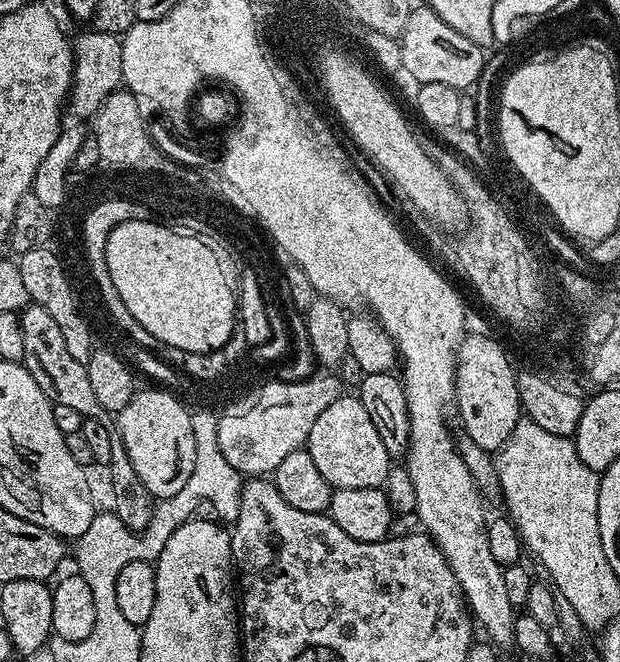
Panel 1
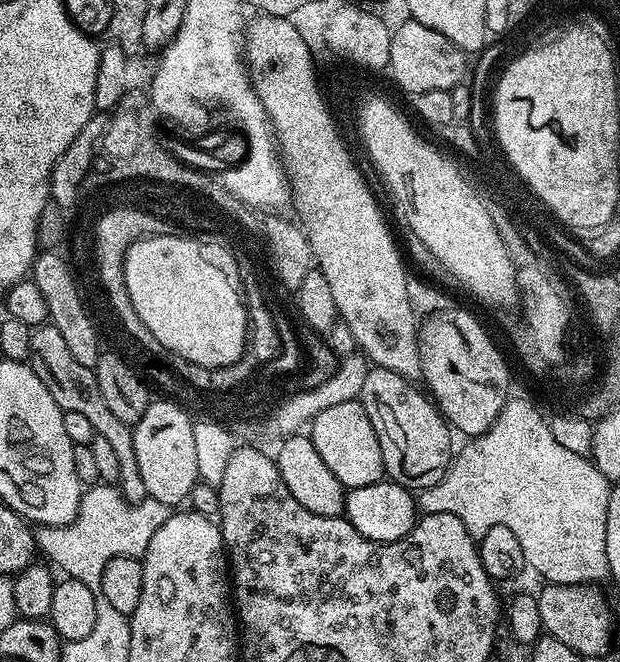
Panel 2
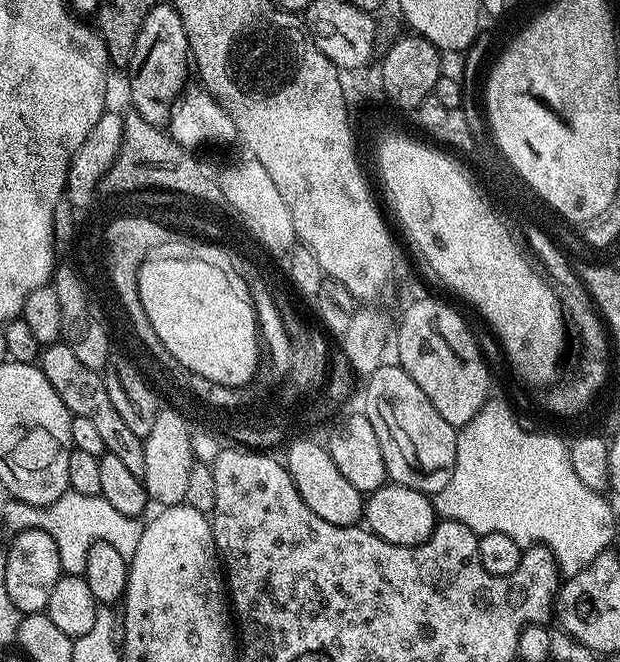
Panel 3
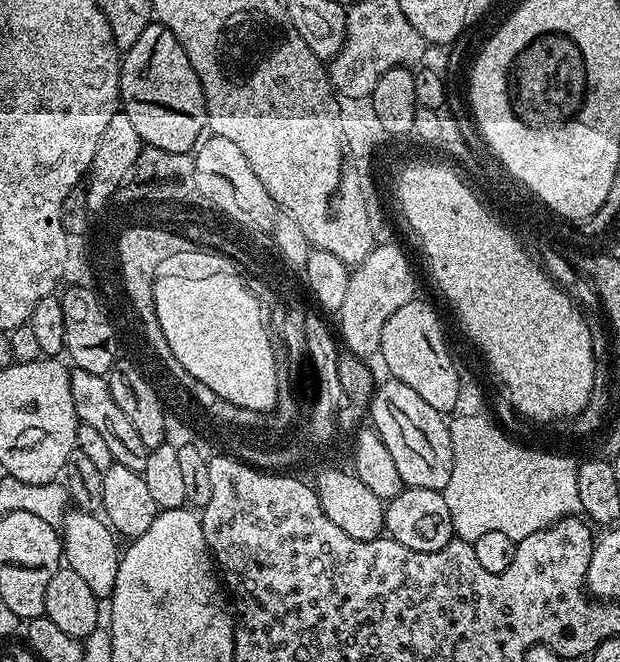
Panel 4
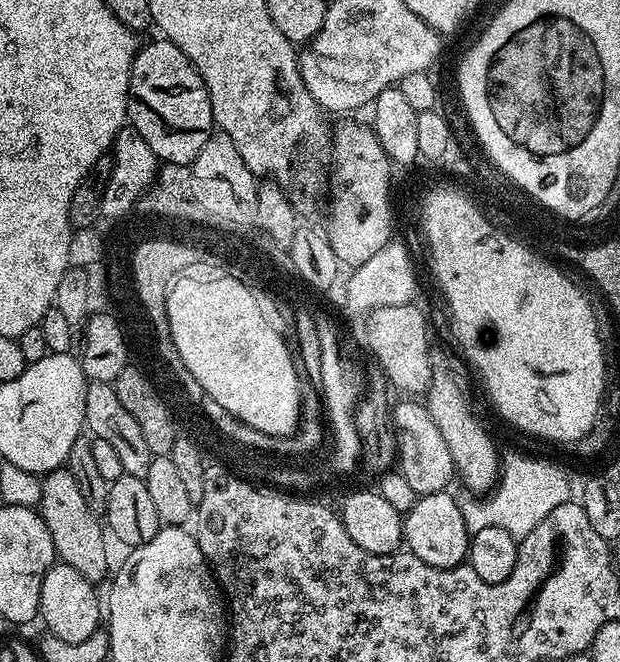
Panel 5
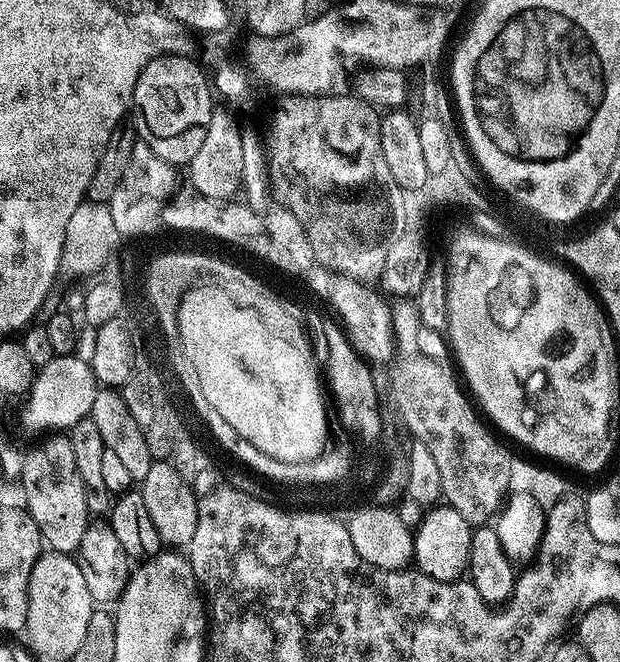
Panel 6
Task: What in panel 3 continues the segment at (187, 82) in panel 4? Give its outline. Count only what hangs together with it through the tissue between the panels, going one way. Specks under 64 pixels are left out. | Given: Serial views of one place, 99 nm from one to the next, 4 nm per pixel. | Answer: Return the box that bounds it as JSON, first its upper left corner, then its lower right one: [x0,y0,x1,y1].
[128,2,190,125]

